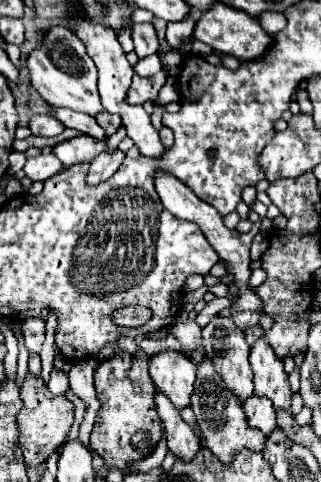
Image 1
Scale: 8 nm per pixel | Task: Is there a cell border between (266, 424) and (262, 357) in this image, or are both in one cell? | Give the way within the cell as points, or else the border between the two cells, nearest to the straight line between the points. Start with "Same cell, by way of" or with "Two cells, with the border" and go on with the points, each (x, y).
Two cells, with the border (254, 393), (258, 393), (258, 396), (269, 396), (270, 400), (272, 400), (273, 402), (275, 409)

